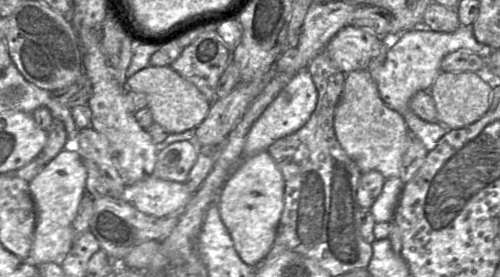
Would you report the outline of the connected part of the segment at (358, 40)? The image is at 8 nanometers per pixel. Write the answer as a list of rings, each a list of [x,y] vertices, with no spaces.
[[[354,26],[342,28],[325,46],[324,51],[345,75],[367,69],[371,60],[387,47],[383,39]]]

